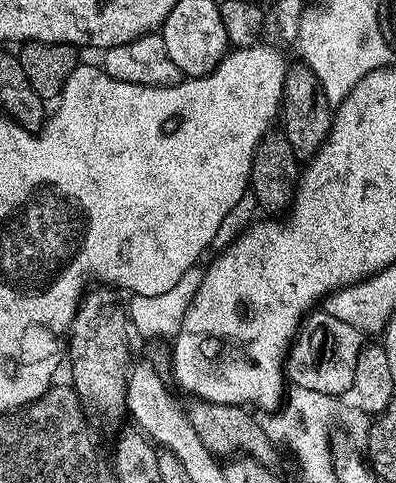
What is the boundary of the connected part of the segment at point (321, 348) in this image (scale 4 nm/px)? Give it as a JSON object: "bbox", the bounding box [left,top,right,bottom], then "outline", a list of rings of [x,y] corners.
{"bbox":[285,309,364,397],"outline":[[[323,309],[311,310],[303,318],[294,342],[287,350],[285,376],[293,385],[333,397],[342,397],[345,392],[353,390],[356,359],[363,348],[364,337],[360,331]]]}

